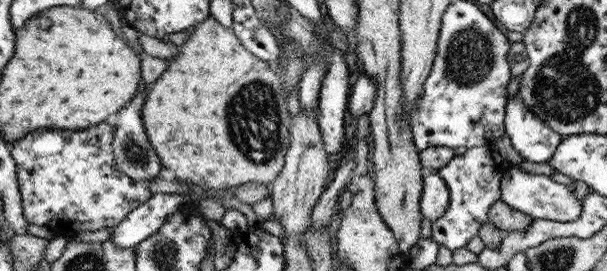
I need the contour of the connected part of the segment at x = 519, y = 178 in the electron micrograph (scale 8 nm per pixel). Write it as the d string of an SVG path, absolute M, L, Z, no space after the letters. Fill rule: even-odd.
M520 164L513 166L505 174L500 174L501 201L510 207L533 217L533 219L551 219L566 223L576 221L582 215L581 201L570 191L568 186L558 183L550 176L528 173L522 170Z

